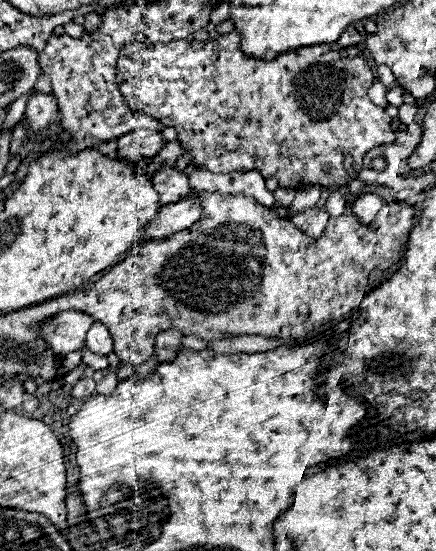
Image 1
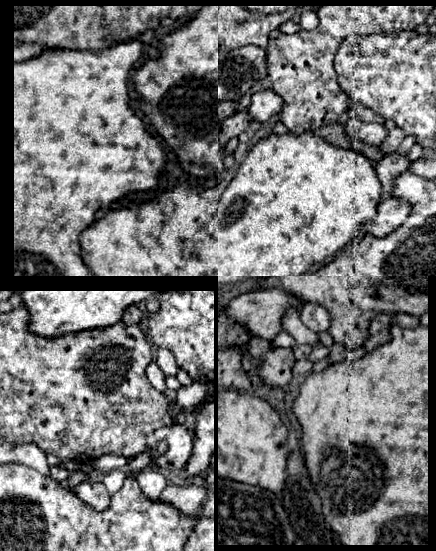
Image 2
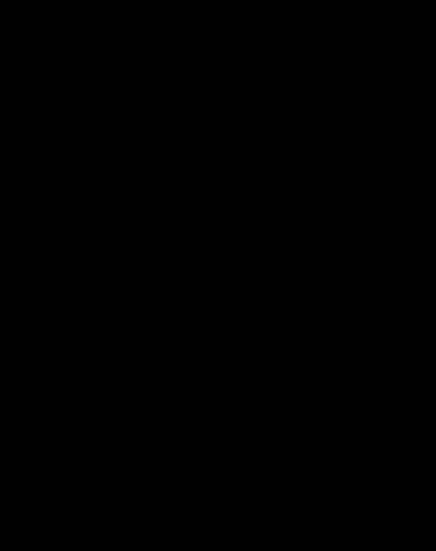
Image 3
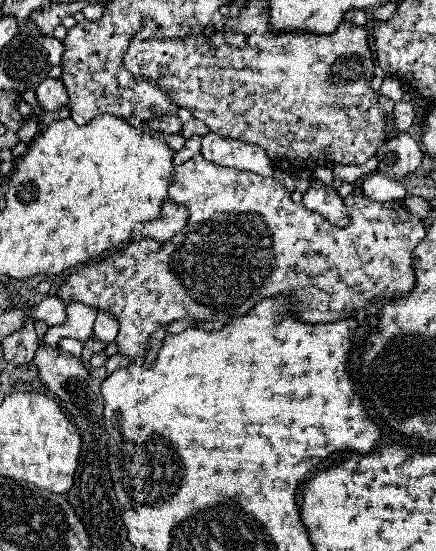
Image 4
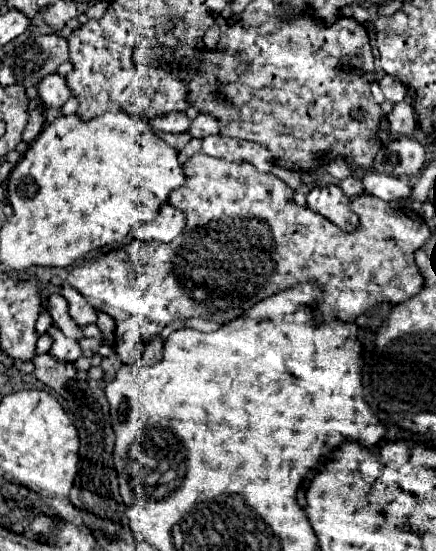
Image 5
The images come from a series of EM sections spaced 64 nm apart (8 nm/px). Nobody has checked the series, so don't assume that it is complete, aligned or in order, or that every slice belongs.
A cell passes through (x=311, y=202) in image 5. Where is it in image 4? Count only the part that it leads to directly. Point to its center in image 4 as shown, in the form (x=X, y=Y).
(x=320, y=199)

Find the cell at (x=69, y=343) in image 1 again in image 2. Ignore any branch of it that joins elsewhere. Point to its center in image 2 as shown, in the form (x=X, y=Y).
(x=263, y=310)

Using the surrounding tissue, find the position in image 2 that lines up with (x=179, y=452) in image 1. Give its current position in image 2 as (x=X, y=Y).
(x=393, y=426)

